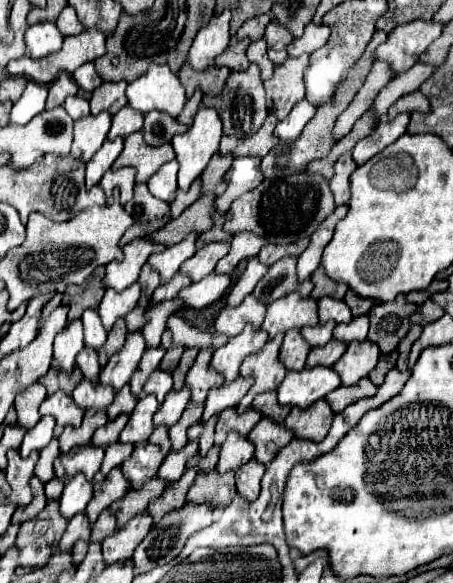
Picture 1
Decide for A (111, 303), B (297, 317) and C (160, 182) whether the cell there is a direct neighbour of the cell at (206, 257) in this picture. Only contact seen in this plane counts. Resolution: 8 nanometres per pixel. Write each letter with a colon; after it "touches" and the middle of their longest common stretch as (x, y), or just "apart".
A: apart
B: apart
C: apart

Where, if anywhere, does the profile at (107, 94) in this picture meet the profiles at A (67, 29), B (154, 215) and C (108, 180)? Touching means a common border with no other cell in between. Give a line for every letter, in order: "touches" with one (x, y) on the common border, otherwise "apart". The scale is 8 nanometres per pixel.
A: apart
B: apart
C: apart

